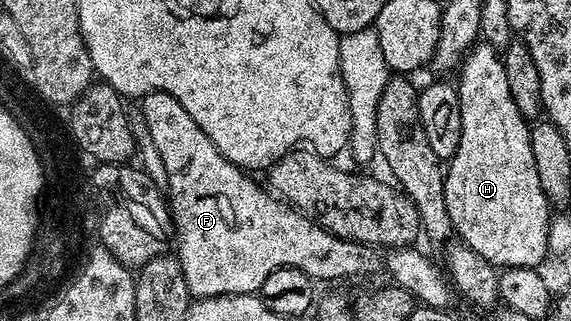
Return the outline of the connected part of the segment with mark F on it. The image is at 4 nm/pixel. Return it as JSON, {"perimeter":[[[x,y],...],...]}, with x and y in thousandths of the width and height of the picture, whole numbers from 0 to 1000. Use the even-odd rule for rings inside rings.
{"perimeter":[[[256,283],[245,302],[243,327],[264,433],[278,467],[278,492],[292,530],[292,632],[296,670],[303,679],[306,794],[320,829],[320,866],[327,866],[333,925],[361,935],[371,922],[441,922],[455,913],[461,879],[468,879],[468,854],[490,835],[515,835],[552,879],[611,872],[616,860],[646,860],[665,841],[669,788],[655,763],[597,748],[566,717],[550,685],[480,607],[469,583],[455,586],[436,551],[441,545],[391,492],[377,442],[342,393],[342,368],[335,368],[299,293]]]}

